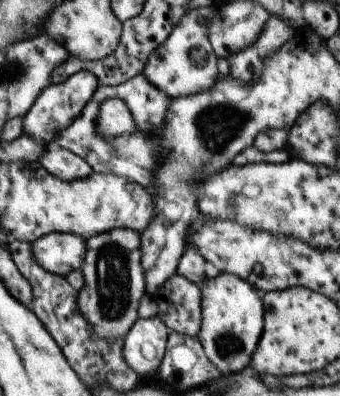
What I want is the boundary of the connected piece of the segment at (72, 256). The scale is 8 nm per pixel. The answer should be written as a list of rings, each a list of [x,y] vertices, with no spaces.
[[[50,233],[31,243],[32,258],[46,272],[66,277],[82,266],[86,242],[75,234]]]

